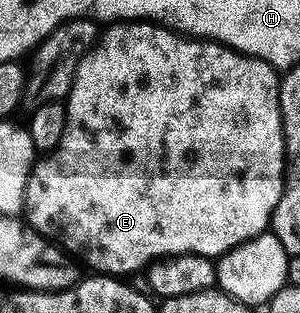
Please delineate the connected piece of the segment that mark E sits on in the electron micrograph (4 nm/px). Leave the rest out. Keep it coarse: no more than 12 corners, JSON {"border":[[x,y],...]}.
{"border":[[107,24],[25,220],[98,275],[267,232],[279,74]]}

